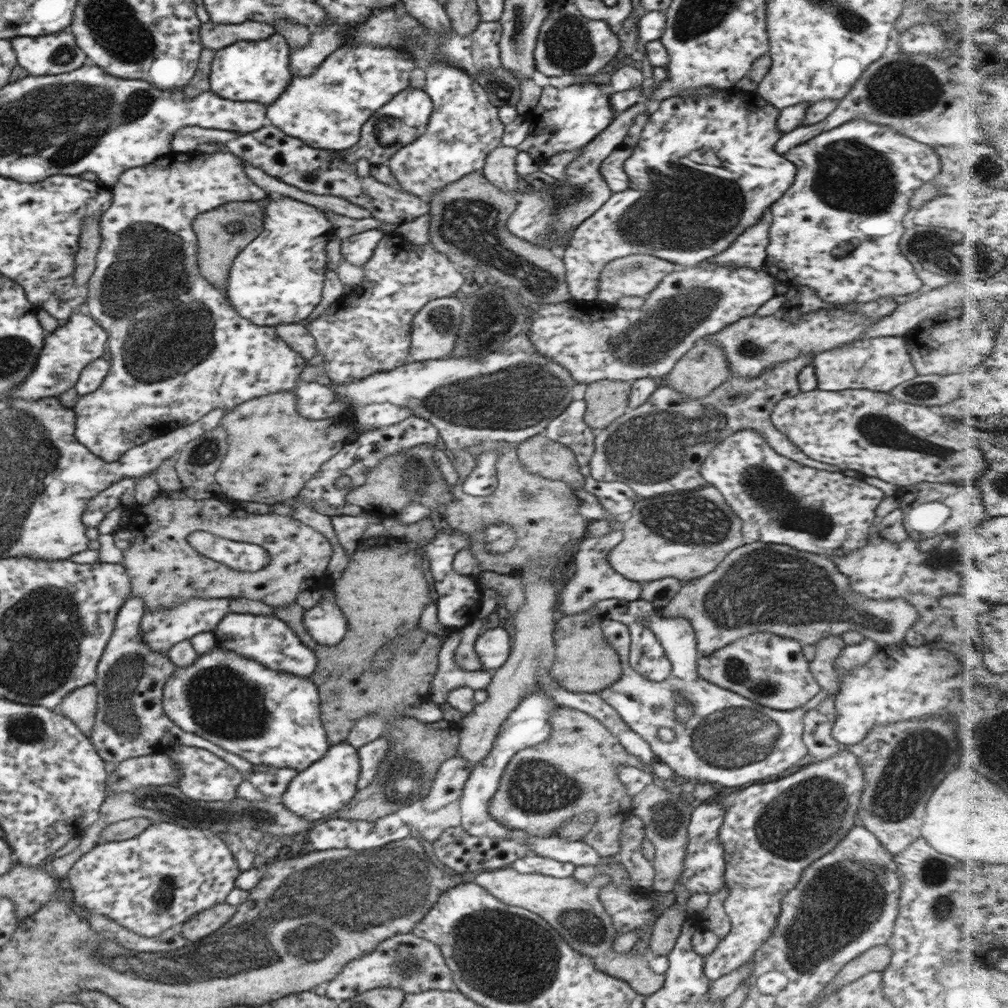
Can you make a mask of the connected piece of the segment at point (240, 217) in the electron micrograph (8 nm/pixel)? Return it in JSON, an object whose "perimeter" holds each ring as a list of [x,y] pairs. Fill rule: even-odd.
{"perimeter":[[[229,202],[225,205],[219,205],[211,210],[202,212],[195,216],[191,227],[196,237],[196,261],[200,275],[214,288],[222,291],[226,287],[228,278],[228,270],[230,268],[233,257],[244,247],[248,245],[255,237],[262,232],[262,224],[264,221],[263,210],[259,206],[259,202]]]}

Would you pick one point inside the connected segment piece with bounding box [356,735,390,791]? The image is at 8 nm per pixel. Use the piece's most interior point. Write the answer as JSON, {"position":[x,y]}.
{"position":[370,755]}

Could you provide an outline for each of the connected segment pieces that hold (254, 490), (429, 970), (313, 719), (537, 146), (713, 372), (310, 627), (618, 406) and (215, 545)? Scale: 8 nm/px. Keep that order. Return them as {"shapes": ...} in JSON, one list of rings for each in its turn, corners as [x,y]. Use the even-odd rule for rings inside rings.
{"shapes":[[[[283,390],[281,392],[276,392],[273,394],[266,394],[265,396],[260,396],[251,400],[243,401],[241,404],[234,406],[230,411],[224,412],[219,419],[218,424],[221,425],[221,428],[224,428],[225,433],[227,433],[227,452],[225,456],[220,460],[218,469],[214,472],[214,481],[221,487],[223,495],[228,498],[228,501],[232,502],[262,502],[263,504],[276,504],[277,502],[282,502],[292,498],[294,495],[297,495],[299,490],[303,488],[303,485],[309,480],[321,464],[326,460],[329,460],[333,455],[338,454],[338,450],[342,450],[343,444],[349,444],[350,442],[355,441],[355,438],[359,434],[365,434],[369,432],[369,429],[375,428],[363,428],[358,422],[355,422],[355,419],[352,416],[352,410],[341,413],[337,416],[329,416],[328,418],[323,418],[322,420],[309,420],[301,416],[296,409],[293,390]]],[[[412,932],[395,934],[382,940],[369,954],[347,962],[333,980],[323,985],[325,996],[334,1001],[353,999],[370,989],[401,989],[407,994],[417,994],[428,990],[451,991],[456,988],[439,948]]],[[[217,645],[207,654],[195,658],[191,666],[173,670],[173,676],[163,684],[162,697],[161,709],[169,721],[251,764],[292,768],[299,772],[319,760],[329,748],[320,721],[318,690],[309,679],[273,672],[255,661],[237,656],[235,652],[221,650]]],[[[574,83],[562,88],[555,88],[551,85],[543,86],[537,104],[533,106],[533,109],[523,114],[525,122],[529,122],[529,128],[526,137],[516,146],[516,149],[528,152],[536,162],[547,160],[557,153],[581,149],[610,124],[613,116],[615,116],[615,112],[609,104],[609,97],[602,93],[599,85],[594,83]],[[547,128],[555,128],[555,132],[550,135],[545,132]]],[[[700,339],[694,342],[688,351],[680,354],[676,363],[671,367],[671,371],[664,375],[659,382],[670,386],[686,400],[692,400],[692,398],[701,398],[705,394],[711,393],[716,386],[725,382],[730,376],[728,362],[722,348],[707,339]]],[[[323,589],[320,592],[322,599],[319,604],[305,609],[302,622],[307,634],[315,643],[331,647],[343,638],[347,622],[333,602],[332,589]]],[[[595,381],[586,386],[584,421],[596,431],[628,410],[630,382]]],[[[195,531],[186,540],[199,554],[239,572],[261,570],[270,559],[264,547],[225,540],[209,532]]]]}

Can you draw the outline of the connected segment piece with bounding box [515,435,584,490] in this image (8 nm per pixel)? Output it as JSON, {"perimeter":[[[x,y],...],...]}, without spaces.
{"perimeter":[[[537,435],[515,447],[518,461],[527,472],[564,482],[572,490],[584,486],[583,475],[578,470],[574,454],[565,445]]]}

